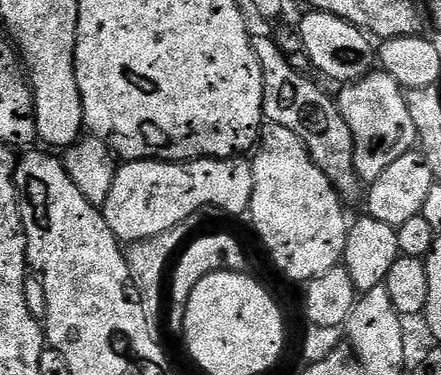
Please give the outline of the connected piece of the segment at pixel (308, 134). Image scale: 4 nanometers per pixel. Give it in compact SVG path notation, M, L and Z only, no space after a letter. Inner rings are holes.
M252 36L252 49L262 66L264 83L264 119L290 130L306 146L310 158L330 178L341 197L361 195L362 183L356 176L354 166L355 142L350 126L343 120L337 101L327 96L316 84L311 84L300 72L292 69L284 52L268 36Z

